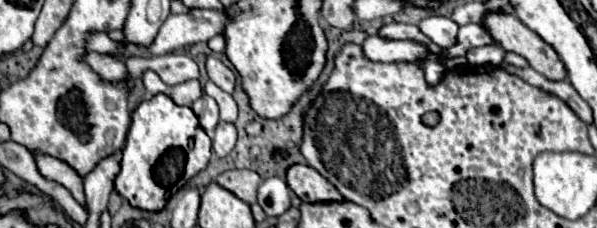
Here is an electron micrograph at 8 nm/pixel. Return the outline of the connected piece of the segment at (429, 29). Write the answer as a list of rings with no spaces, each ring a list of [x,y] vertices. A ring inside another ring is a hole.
[[[430,16],[426,20],[420,22],[420,30],[440,48],[446,48],[448,44],[456,42],[456,30],[459,30],[458,24],[452,24],[450,18],[444,16]],[[446,24],[446,26],[444,26]],[[446,30],[454,30],[454,32],[444,32]]]

